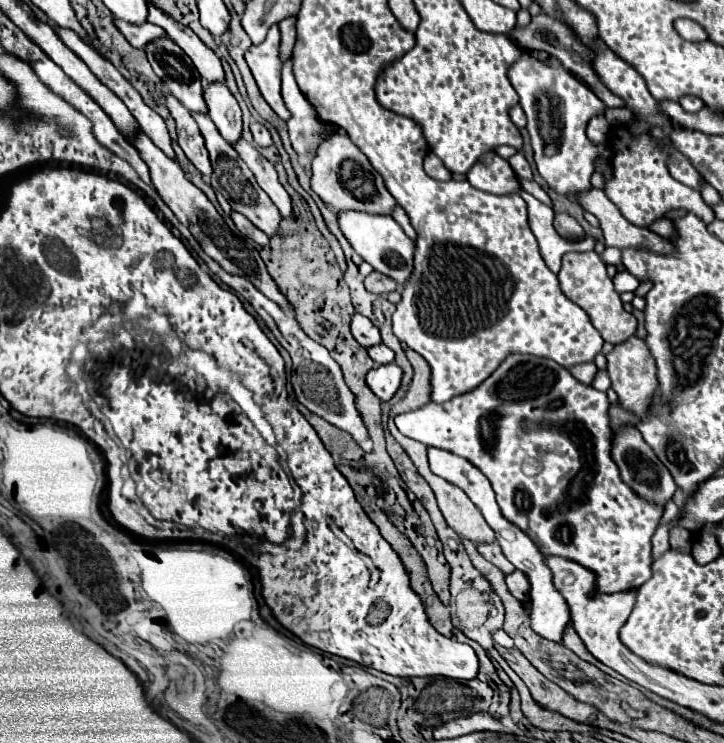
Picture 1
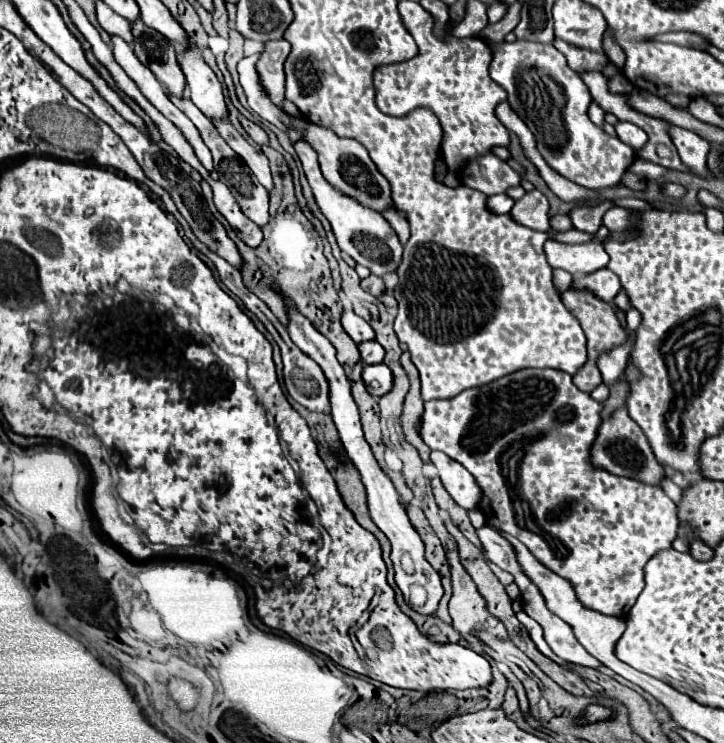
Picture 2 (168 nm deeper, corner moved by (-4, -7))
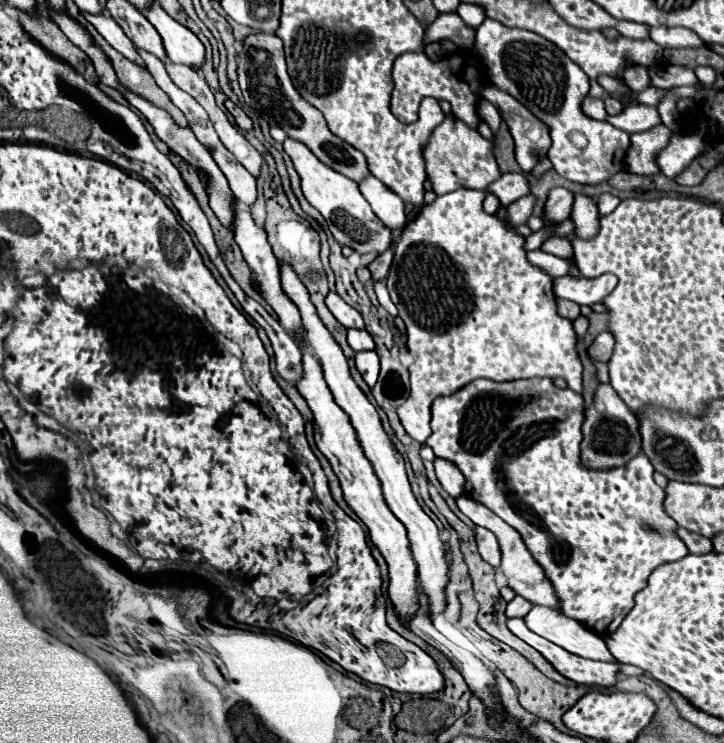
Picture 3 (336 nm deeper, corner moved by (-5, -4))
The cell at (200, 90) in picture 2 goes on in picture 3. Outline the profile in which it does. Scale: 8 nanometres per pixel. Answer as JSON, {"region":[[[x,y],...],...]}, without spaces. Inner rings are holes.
{"region":[[[158,2],[150,4],[148,10],[144,10],[142,14],[158,30],[166,56],[174,64],[186,64],[186,66],[198,66],[198,68],[204,64],[202,42],[188,28],[184,28],[174,18],[170,18]]]}

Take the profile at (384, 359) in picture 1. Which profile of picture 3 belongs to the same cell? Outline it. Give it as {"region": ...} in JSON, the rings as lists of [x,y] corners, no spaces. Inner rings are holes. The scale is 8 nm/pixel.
{"region":[[[350,328],[350,330],[348,330],[348,344],[354,348],[354,352],[374,350],[374,340],[372,340],[372,336],[370,336],[366,330]]]}

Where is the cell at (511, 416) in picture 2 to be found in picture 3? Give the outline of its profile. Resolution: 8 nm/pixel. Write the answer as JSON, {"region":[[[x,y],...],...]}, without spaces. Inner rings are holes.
{"region":[[[528,378],[528,380],[514,380],[514,382],[474,380],[472,384],[466,384],[464,388],[460,388],[460,392],[454,392],[452,396],[444,396],[444,398],[432,402],[432,422],[430,422],[432,434],[426,440],[426,446],[430,446],[434,450],[436,458],[444,458],[444,460],[458,466],[458,470],[466,478],[466,492],[474,500],[478,500],[480,504],[490,508],[504,522],[508,522],[514,530],[518,530],[518,534],[522,536],[530,554],[542,566],[546,578],[552,582],[560,610],[566,616],[584,624],[588,630],[594,630],[596,634],[606,636],[606,634],[612,634],[620,626],[620,622],[626,618],[626,614],[634,608],[634,596],[636,596],[636,592],[640,592],[646,586],[650,572],[654,572],[660,564],[668,564],[668,562],[676,562],[676,560],[684,558],[688,554],[688,550],[686,550],[684,542],[678,540],[678,536],[676,536],[674,520],[664,512],[664,504],[662,504],[664,490],[654,482],[654,478],[652,478],[654,468],[644,454],[640,454],[638,458],[632,458],[624,466],[610,470],[590,470],[584,464],[580,464],[580,438],[582,438],[580,426],[582,426],[582,420],[584,420],[582,396],[570,388],[564,388],[564,390],[556,388],[550,378]]]}

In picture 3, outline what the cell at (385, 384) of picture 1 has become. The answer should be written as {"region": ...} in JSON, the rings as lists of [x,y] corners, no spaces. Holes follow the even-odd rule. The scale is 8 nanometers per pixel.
{"region":[[[368,350],[368,352],[356,352],[356,368],[362,374],[364,382],[368,386],[374,386],[378,380],[378,372],[380,372],[380,360],[376,356],[376,352]]]}

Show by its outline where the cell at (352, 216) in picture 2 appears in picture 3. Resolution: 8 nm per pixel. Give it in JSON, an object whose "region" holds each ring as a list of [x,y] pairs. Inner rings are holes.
{"region":[[[286,138],[282,146],[284,146],[284,152],[290,156],[290,160],[292,160],[292,164],[300,176],[300,186],[302,186],[304,198],[324,216],[328,230],[332,232],[336,242],[340,246],[354,248],[358,254],[364,254],[364,252],[382,254],[382,252],[386,252],[390,246],[390,230],[384,228],[384,224],[380,224],[380,220],[376,220],[376,214],[372,212],[370,204],[360,194],[358,184],[354,180],[346,178],[344,174],[332,170],[324,162],[320,162],[308,150],[308,146],[304,146],[302,142]]]}

